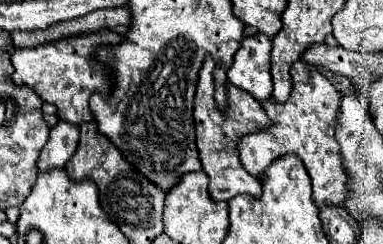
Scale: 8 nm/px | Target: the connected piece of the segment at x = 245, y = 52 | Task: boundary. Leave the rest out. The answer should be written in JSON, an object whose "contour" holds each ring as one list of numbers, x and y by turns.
{"contour":[[257,33,241,41,241,49,233,57,233,65,227,71,227,81,237,89,247,91,257,101,271,97,273,79,269,71,271,39]]}

